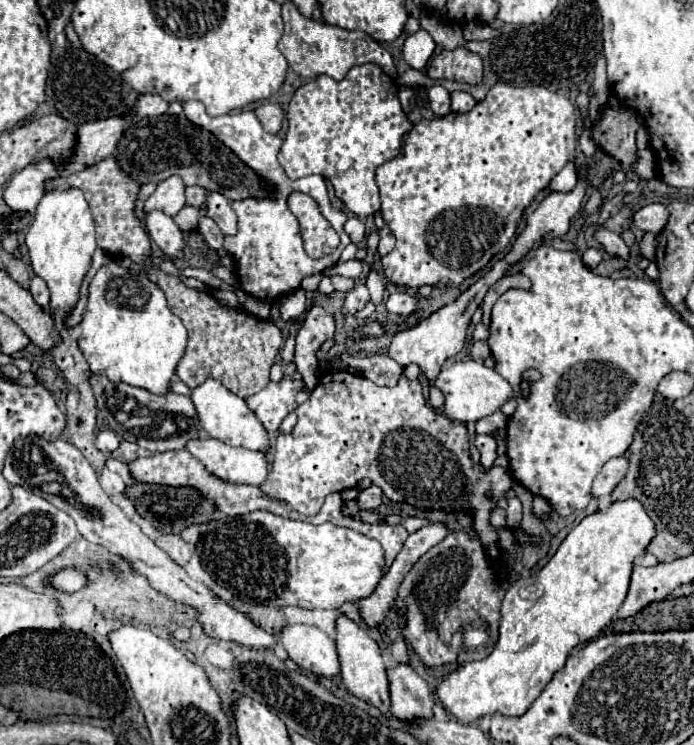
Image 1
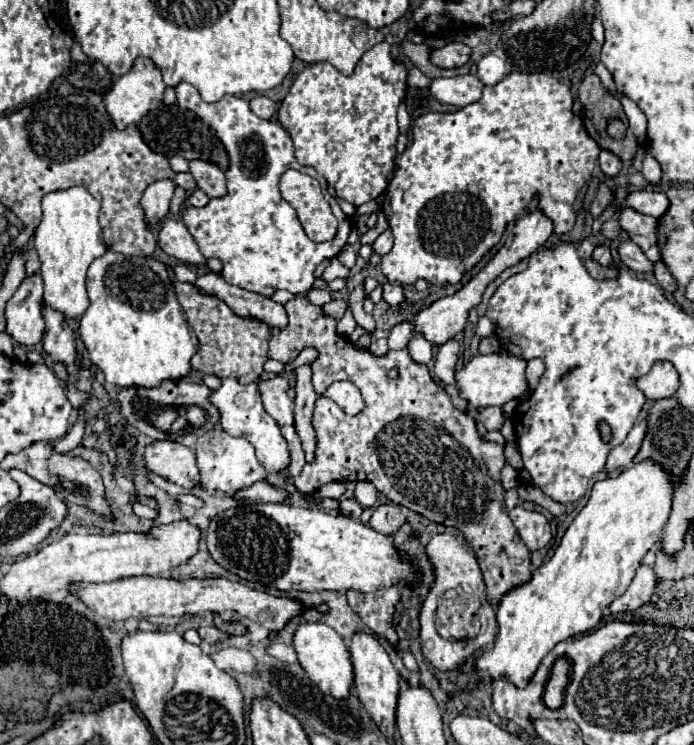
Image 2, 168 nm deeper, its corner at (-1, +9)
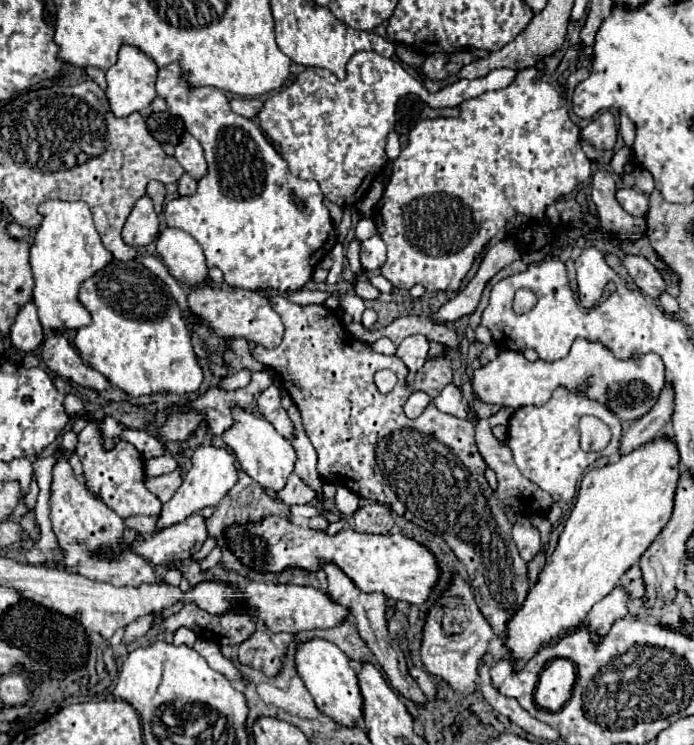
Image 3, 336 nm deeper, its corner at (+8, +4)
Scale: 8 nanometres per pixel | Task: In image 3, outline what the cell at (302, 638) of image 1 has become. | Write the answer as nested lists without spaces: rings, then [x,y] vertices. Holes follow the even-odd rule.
[[[315,637],[305,643],[297,643],[295,651],[297,673],[303,679],[307,691],[311,693],[317,709],[331,717],[339,725],[355,725],[357,717],[363,711],[363,697],[359,693],[357,675],[349,667],[349,657],[331,641]]]

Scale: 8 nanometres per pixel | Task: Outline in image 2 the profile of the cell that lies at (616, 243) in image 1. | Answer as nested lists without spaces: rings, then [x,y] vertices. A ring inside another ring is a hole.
[[[632,240],[622,242],[620,248],[618,248],[618,254],[620,254],[622,264],[626,264],[630,270],[642,272],[642,274],[652,274],[654,262],[650,262],[650,260],[644,256],[644,252],[642,252]]]

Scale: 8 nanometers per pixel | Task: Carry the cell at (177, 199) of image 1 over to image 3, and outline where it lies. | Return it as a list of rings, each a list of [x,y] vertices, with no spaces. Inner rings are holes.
[[[143,195],[135,203],[135,207],[123,227],[123,241],[133,247],[143,247],[143,245],[149,245],[151,241],[155,241],[157,233],[159,233],[159,219],[153,209],[153,201],[149,195]]]

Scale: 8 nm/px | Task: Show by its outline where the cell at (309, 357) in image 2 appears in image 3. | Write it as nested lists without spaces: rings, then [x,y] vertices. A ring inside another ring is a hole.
[[[263,369],[263,371],[253,373],[253,379],[251,379],[251,383],[249,383],[245,389],[237,389],[237,391],[233,391],[233,393],[223,393],[223,391],[219,391],[217,387],[211,387],[211,389],[207,389],[207,393],[199,395],[195,401],[189,401],[187,405],[171,407],[169,427],[159,427],[161,437],[163,437],[165,441],[177,441],[177,443],[179,443],[179,441],[187,441],[201,425],[205,425],[205,421],[209,423],[209,429],[211,429],[215,435],[221,435],[225,429],[231,427],[231,421],[233,421],[231,409],[233,409],[235,405],[239,405],[239,407],[251,411],[253,395],[255,395],[257,391],[267,389],[271,383],[273,383],[273,371],[271,371],[271,369]]]

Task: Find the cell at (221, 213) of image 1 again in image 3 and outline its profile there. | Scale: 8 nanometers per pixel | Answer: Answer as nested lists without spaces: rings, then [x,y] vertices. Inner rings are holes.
[[[183,135],[183,141],[175,147],[175,159],[185,169],[185,173],[191,175],[195,181],[207,175],[207,161],[203,157],[203,149],[193,135]]]

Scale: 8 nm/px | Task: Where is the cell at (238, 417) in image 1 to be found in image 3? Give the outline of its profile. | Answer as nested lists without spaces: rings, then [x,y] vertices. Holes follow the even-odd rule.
[[[233,407],[233,425],[223,433],[223,441],[237,455],[241,469],[251,479],[255,479],[261,487],[267,487],[273,491],[281,491],[285,487],[297,457],[291,443],[285,437],[281,437],[267,419],[253,415],[241,407]]]

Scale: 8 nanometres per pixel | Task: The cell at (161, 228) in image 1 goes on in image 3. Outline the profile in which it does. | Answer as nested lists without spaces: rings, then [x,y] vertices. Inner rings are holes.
[[[167,227],[157,237],[157,255],[169,273],[185,285],[199,285],[207,277],[207,265],[201,245],[185,231]]]

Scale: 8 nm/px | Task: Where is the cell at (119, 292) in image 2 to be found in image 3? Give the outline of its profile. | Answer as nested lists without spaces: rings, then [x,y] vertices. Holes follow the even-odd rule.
[[[111,261],[99,269],[93,277],[85,279],[79,287],[79,301],[91,313],[93,323],[81,327],[75,335],[75,347],[81,359],[105,375],[105,379],[125,391],[129,397],[141,397],[151,393],[193,393],[199,389],[203,371],[193,353],[187,323],[183,321],[181,309],[171,293],[165,289],[163,281],[151,273],[145,265],[137,261]]]

